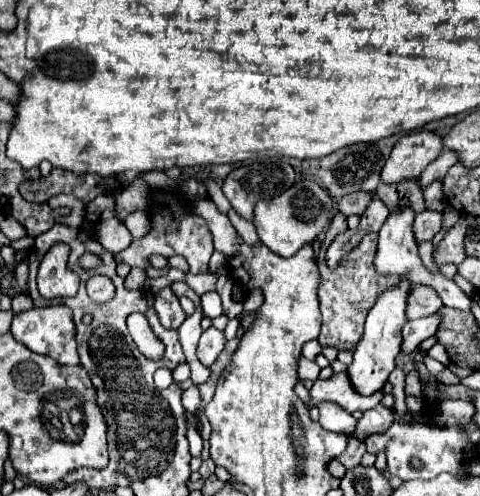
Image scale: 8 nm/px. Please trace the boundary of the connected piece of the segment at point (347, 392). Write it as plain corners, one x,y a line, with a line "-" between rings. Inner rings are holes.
339,372
333,374
327,380
317,380
311,388
311,406
317,406
321,400
333,400
339,406
343,406
347,412
355,412
355,410
369,410
373,406
377,406
383,400
385,392
379,390
373,396
361,396
353,384
349,384
349,374
347,372

